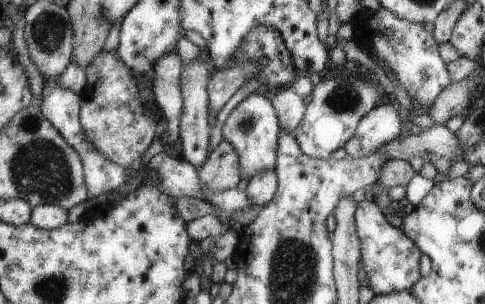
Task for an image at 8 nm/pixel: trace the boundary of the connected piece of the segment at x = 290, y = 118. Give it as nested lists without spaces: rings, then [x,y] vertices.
[[[290,85],[274,89],[274,95],[270,96],[270,100],[278,113],[279,127],[293,135],[305,112],[304,101]]]

